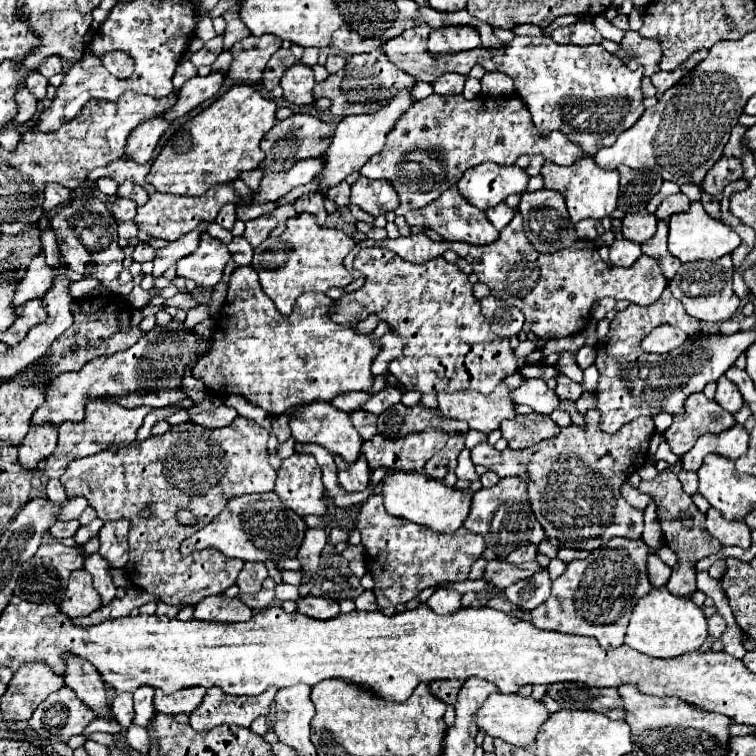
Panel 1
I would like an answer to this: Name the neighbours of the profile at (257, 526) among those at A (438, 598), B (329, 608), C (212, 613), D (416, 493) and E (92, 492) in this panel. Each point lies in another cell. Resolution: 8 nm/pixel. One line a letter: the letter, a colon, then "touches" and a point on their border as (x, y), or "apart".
A: apart
B: apart
C: apart
D: apart
E: touches (210, 522)

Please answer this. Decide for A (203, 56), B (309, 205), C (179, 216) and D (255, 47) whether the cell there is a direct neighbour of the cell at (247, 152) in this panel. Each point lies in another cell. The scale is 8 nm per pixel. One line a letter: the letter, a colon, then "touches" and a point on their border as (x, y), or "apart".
A: apart
B: apart
C: touches (194, 195)
D: touches (242, 82)

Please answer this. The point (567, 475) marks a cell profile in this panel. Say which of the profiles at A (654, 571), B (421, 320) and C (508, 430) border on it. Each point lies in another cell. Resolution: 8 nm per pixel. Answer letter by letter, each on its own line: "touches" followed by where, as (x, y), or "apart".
A: apart
B: apart
C: touches (536, 444)

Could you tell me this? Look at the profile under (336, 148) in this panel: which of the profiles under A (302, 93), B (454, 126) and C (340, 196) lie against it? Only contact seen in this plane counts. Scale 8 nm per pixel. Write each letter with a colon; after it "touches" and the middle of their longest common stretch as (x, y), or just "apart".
A: apart
B: touches (385, 137)
C: touches (335, 185)

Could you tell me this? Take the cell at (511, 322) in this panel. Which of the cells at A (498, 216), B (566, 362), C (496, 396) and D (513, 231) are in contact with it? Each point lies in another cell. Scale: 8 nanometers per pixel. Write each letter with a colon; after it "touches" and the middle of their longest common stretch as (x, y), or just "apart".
A: apart
B: apart
C: apart
D: touches (510, 304)

